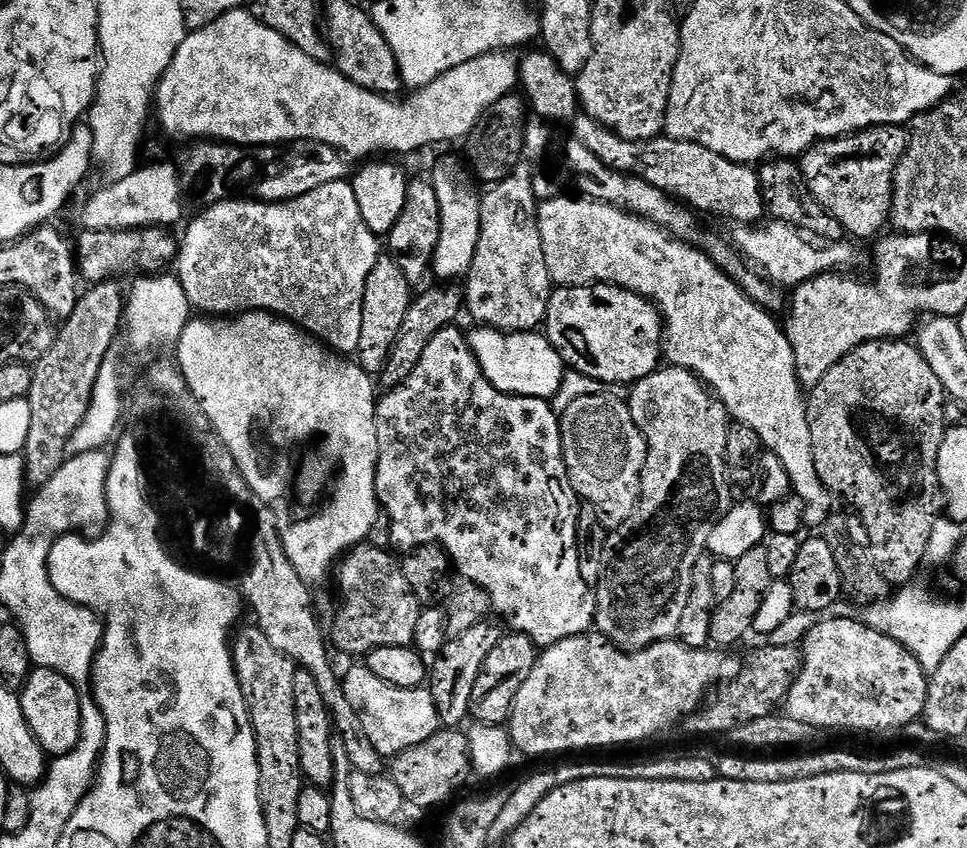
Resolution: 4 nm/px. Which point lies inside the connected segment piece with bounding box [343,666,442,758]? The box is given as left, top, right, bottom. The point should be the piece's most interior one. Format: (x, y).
(394, 718)

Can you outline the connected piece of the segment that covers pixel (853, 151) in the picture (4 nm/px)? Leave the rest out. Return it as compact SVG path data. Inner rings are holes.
M880 124L877 128L865 128L863 132L854 132L847 136L842 136L834 140L817 140L816 144L808 149L803 156L799 157L798 163L800 165L800 173L804 175L804 183L808 186L808 193L812 195L813 200L819 202L821 209L827 215L834 217L834 219L843 226L845 233L850 237L861 236L862 239L868 240L871 236L879 237L885 231L886 225L889 223L892 214L892 183L894 182L894 174L898 162L904 156L905 150L908 148L908 130L907 127L898 124Z

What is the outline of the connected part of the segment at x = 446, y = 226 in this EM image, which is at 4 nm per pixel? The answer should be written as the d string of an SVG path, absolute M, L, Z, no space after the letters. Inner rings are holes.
M446 154L435 162L430 179L438 195L442 221L431 269L434 276L442 279L439 281L452 282L454 278L465 277L472 266L474 251L481 236L480 194L474 188L476 184L467 163L454 154Z

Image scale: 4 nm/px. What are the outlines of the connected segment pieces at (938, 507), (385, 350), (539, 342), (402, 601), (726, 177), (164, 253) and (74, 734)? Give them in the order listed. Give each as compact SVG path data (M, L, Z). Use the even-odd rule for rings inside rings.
M893 338L890 340L869 340L868 343L858 346L846 358L833 366L818 382L818 386L810 389L807 397L808 425L812 435L812 445L814 446L814 466L818 470L818 478L828 487L828 491L833 497L849 500L856 507L856 512L860 515L860 520L864 523L864 528L868 531L868 544L872 547L870 559L878 566L882 578L889 586L908 586L912 580L912 575L919 570L920 564L925 563L924 555L926 546L930 542L930 534L934 530L936 521L942 516L942 493L940 490L940 479L938 478L938 450L942 446L942 438L946 431L944 424L944 400L946 393L942 382L938 382L938 374L930 370L930 362L920 353L919 347L915 343L907 344L909 341L904 338Z
M381 258L374 270L370 270L370 278L366 278L362 298L362 338L358 338L358 350L354 354L365 372L378 374L386 366L390 346L394 346L394 338L398 338L398 329L402 326L406 310L412 305L413 299L414 288L406 282L406 274L398 270L391 258Z
M483 326L473 327L473 332L467 333L468 345L471 346L480 369L484 371L484 377L499 390L510 396L537 396L539 400L551 401L563 381L566 365L564 359L558 354L558 350L548 341L547 335L539 331L530 332L500 332L496 328Z
M365 542L361 544L359 548L352 549L351 552L347 553L347 555L339 561L338 567L334 572L334 580L336 576L336 588L340 591L340 609L337 610L336 617L332 620L332 632L330 628L330 640L334 645L335 651L337 648L340 652L349 652L352 656L360 656L360 658L364 658L367 657L369 652L375 650L375 648L381 648L382 646L402 646L403 648L407 648L412 644L412 639L414 638L414 626L418 626L418 618L422 611L422 605L420 599L418 599L418 597L410 590L410 582L406 582L406 574L404 573L401 561L399 559L395 560L391 554L393 555L391 551L376 549L374 545Z
M583 114L577 115L576 119L571 121L570 128L574 139L582 142L582 146L586 146L586 150L591 150L597 158L602 158L602 162L606 162L610 170L642 178L642 182L650 182L650 186L683 202L697 213L709 212L712 216L725 216L726 219L733 220L731 223L736 226L756 226L765 219L766 209L764 194L760 189L760 173L755 167L736 164L732 160L722 158L722 154L714 154L714 150L706 150L706 146L682 142L667 134L655 136L653 140L627 140L611 132L606 125L594 122L594 118Z
M167 227L141 228L130 232L99 232L98 230L81 231L81 236L74 240L74 259L76 271L81 281L88 280L89 285L100 284L103 280L110 280L124 276L132 267L141 268L144 274L160 274L164 268L173 263L178 255L178 240L171 236Z
M33 667L28 681L19 689L24 721L49 757L64 756L80 741L80 695L75 684L49 668Z

